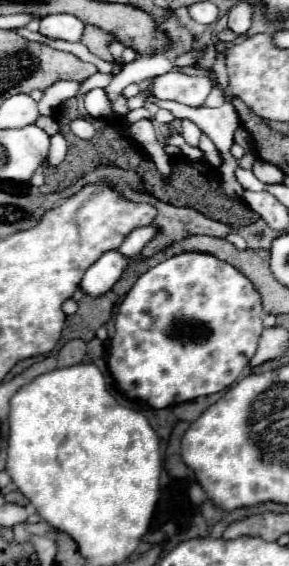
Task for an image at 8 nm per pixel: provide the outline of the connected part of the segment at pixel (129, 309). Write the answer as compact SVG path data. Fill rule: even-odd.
M188 251L148 269L126 293L116 313L116 335L110 341L108 369L128 399L146 401L152 409L194 401L228 389L248 367L262 335L262 297L254 283L230 263L210 253Z

